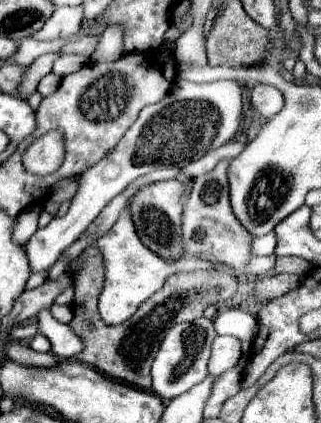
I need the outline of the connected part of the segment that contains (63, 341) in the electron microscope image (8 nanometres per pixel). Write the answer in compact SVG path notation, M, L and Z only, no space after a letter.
M43 307L43 311L39 313L39 333L43 333L51 345L53 345L53 353L61 359L71 359L75 355L79 355L79 351L83 351L83 339L77 337L69 325L63 325L59 321L53 319L51 309Z

